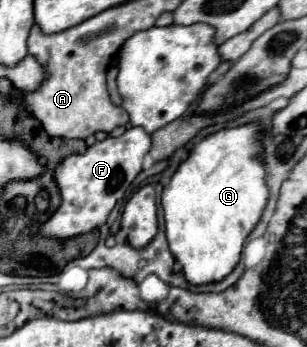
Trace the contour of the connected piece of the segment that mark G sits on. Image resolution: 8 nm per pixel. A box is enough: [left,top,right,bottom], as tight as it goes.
[162,124,268,284]

